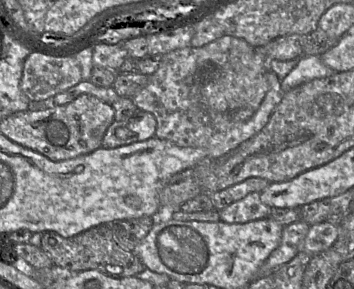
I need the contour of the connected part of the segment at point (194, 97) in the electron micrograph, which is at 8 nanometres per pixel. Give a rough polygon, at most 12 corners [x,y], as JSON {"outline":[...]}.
{"outline":[[226,34],[168,52],[132,98],[155,137],[219,159],[263,129],[283,91],[234,121],[202,102],[204,70],[254,53]]}

